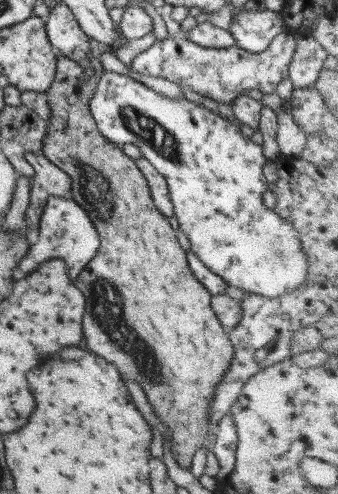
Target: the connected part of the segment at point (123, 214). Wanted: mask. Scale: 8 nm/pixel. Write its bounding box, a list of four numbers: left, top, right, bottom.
[41,53,236,470]

